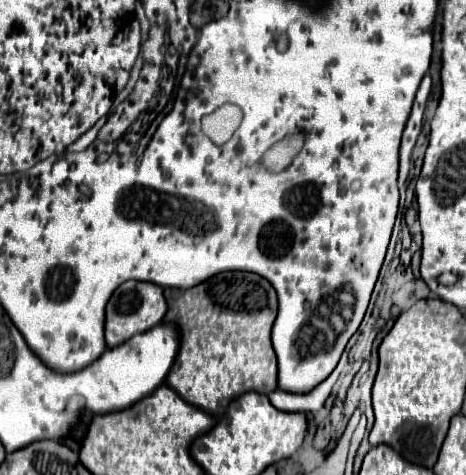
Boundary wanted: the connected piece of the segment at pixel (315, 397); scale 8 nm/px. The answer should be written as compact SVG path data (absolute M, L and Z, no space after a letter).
M341 365L325 379L321 381L313 391L309 393L289 393L289 391L283 391L283 389L277 389L273 393L269 393L269 401L279 409L279 411L301 411L301 413L313 413L313 411L319 411L325 403L325 399L329 397L331 393L331 387L337 379L341 371Z

